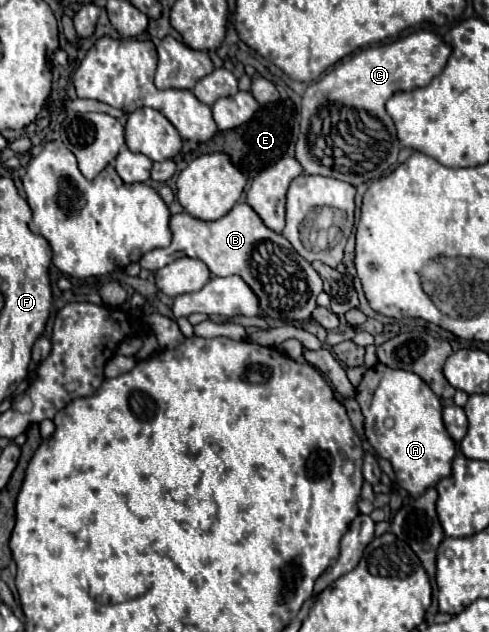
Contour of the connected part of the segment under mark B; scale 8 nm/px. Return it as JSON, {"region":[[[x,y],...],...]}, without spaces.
{"region":[[[237,203],[225,217],[217,221],[199,221],[187,213],[179,213],[173,215],[171,223],[171,245],[145,253],[139,261],[143,269],[155,272],[175,261],[179,255],[199,257],[217,277],[239,275],[257,295],[263,315],[281,319],[285,323],[311,321],[311,311],[317,307],[317,295],[323,291],[317,271],[291,247],[281,233],[271,231],[247,203]]]}

